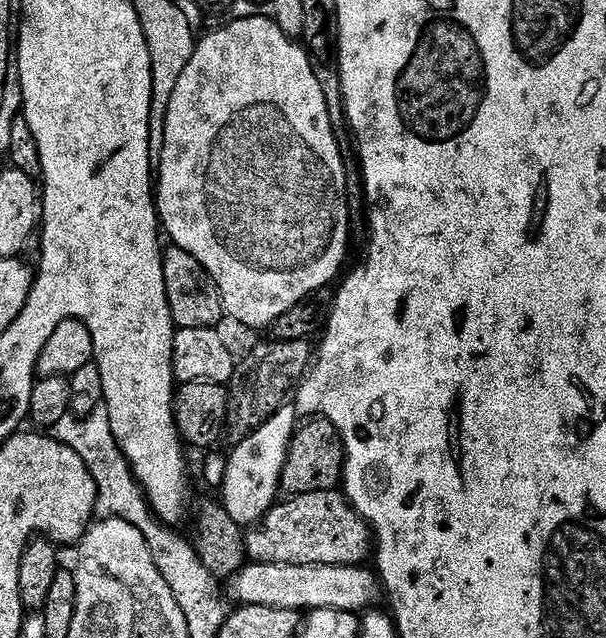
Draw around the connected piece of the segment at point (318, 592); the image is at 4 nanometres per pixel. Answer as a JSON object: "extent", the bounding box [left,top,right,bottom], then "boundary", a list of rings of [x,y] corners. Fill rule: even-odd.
{"extent":[233,562,384,613],"boundary":[[[251,562],[233,576],[234,595],[243,604],[255,603],[269,607],[288,608],[306,613],[320,609],[336,609],[337,611],[365,612],[373,608],[374,603],[384,595],[384,588],[375,572],[369,566],[359,565],[284,565],[283,563]],[[266,579],[274,579],[270,587]]]}

